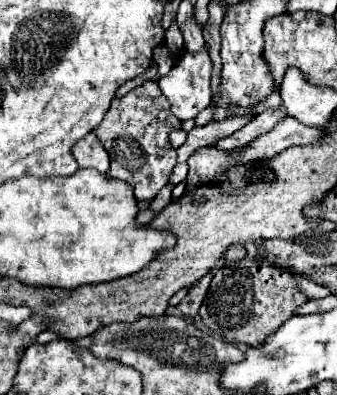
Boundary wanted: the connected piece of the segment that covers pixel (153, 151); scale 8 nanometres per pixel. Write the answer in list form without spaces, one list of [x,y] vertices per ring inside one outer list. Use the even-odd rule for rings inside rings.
[[[146,81],[124,97],[114,97],[106,117],[94,129],[110,155],[110,175],[134,187],[138,201],[152,201],[168,183],[176,165],[176,149],[170,143],[170,131],[182,129],[182,121],[170,113],[170,103],[162,95],[156,81]]]

